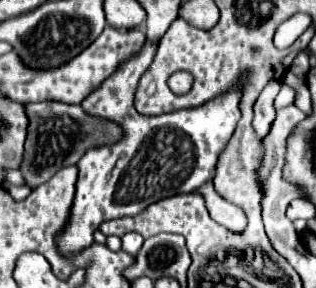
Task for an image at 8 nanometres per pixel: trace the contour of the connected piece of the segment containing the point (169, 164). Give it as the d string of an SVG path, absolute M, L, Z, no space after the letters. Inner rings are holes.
M146 39L142 53L138 53L134 61L126 61L126 65L122 65L122 69L118 69L118 73L114 73L106 85L102 85L102 89L96 89L90 93L90 97L86 97L86 101L82 101L82 109L86 113L118 123L124 129L124 135L114 145L88 149L76 165L76 199L72 205L70 221L56 239L64 255L82 251L84 247L92 245L94 231L108 219L138 215L160 199L192 193L202 187L212 179L216 161L236 129L240 119L240 93L236 93L236 89L200 107L180 109L166 115L146 117L136 111L134 91L138 87L140 75L153 61L158 47L156 43L158 41Z

